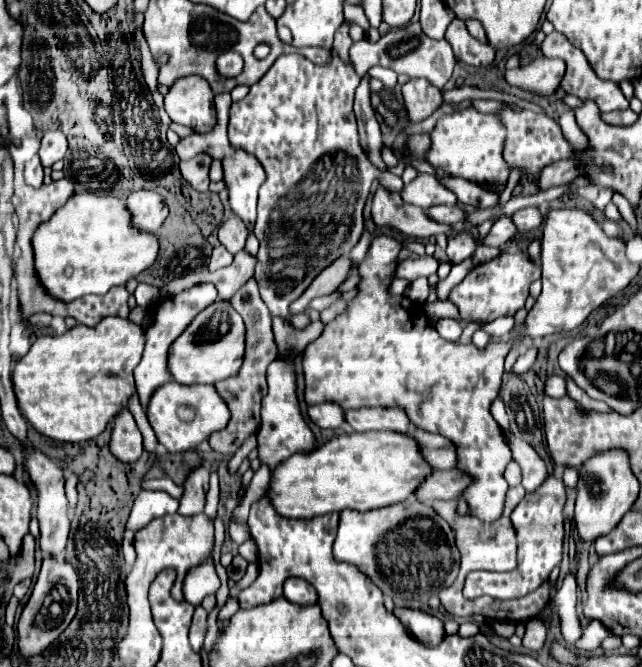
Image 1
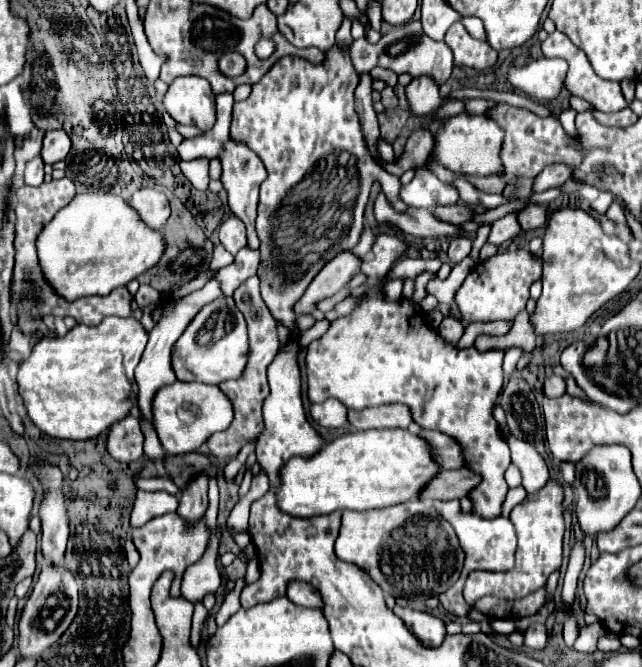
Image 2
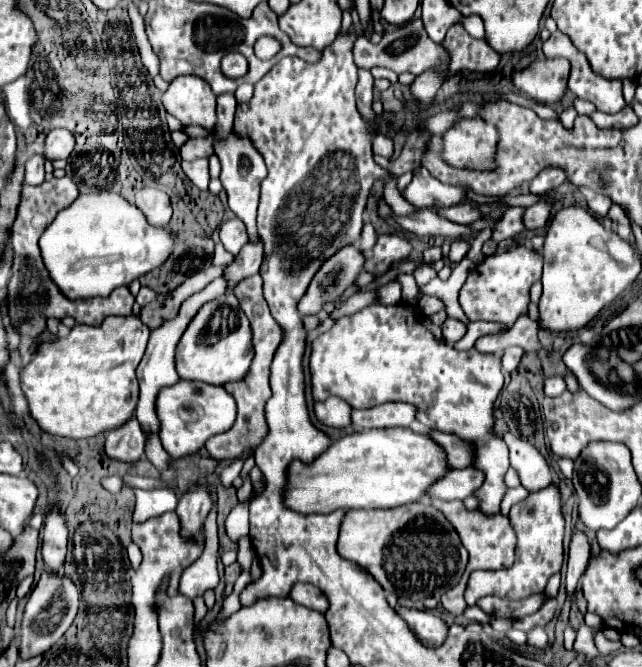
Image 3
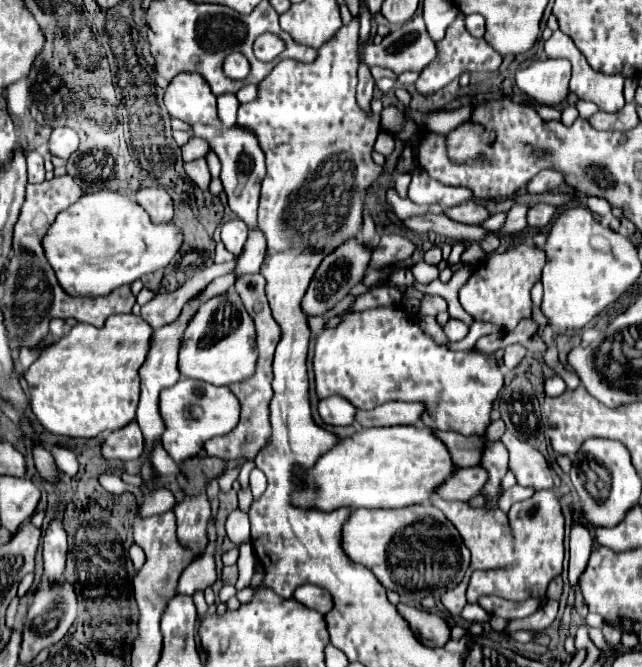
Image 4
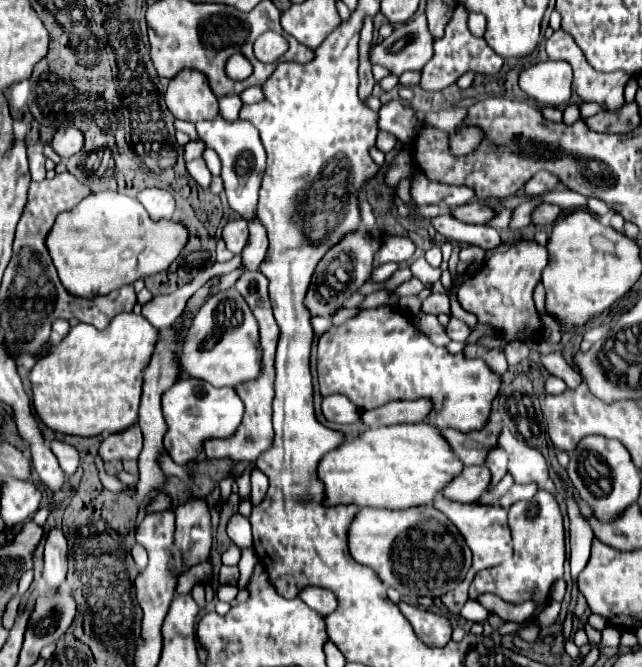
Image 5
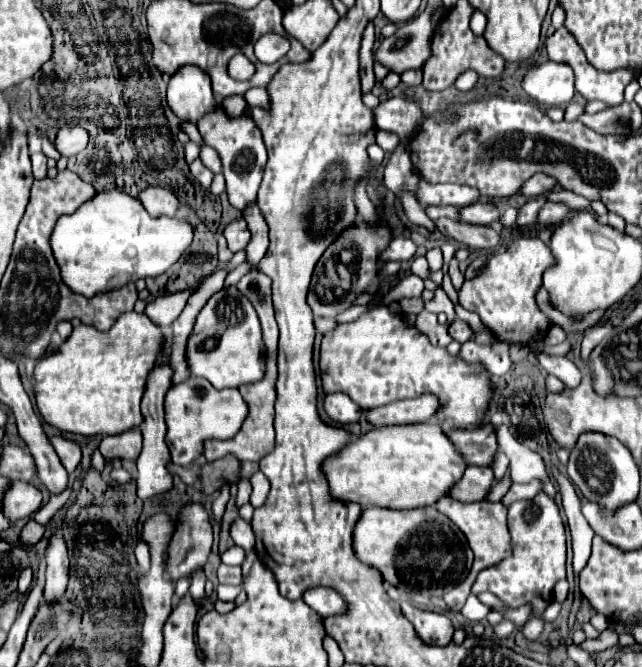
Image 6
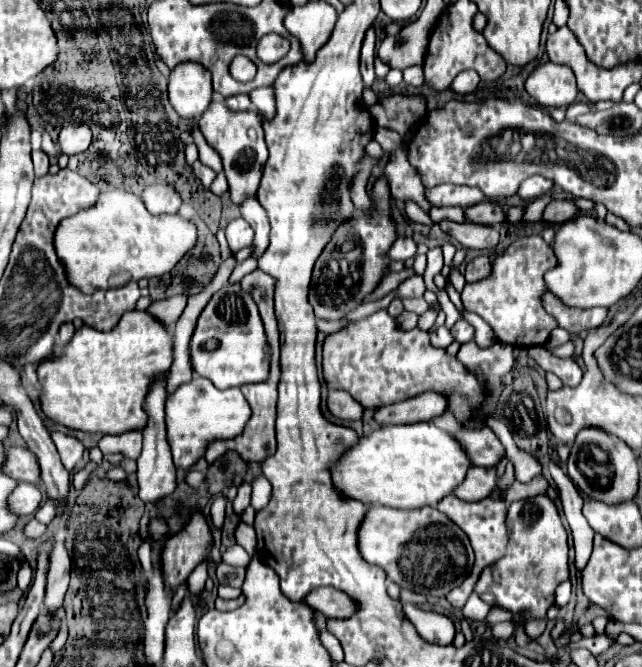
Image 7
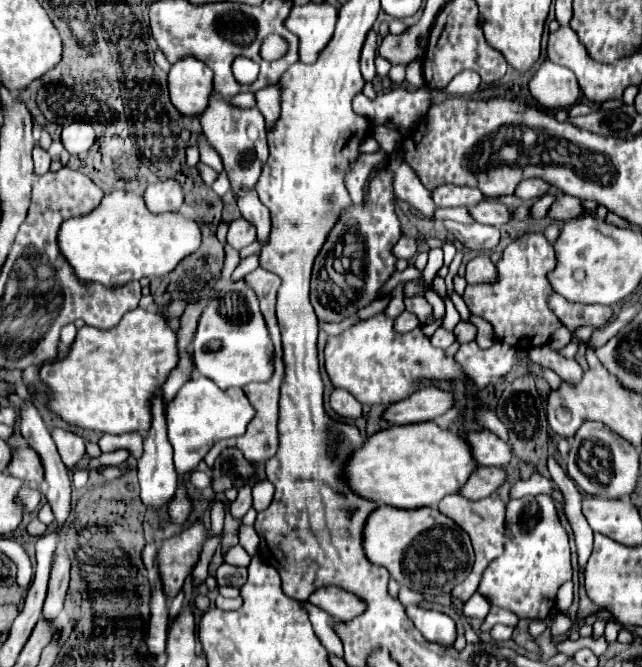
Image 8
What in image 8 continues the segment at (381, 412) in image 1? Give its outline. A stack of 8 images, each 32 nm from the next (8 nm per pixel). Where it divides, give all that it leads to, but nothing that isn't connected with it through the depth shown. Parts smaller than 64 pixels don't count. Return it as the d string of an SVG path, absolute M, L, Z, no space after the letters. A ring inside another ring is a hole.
M424 388L396 404L390 404L382 412L382 420L388 424L414 424L428 422L442 416L454 406L454 394L436 388Z

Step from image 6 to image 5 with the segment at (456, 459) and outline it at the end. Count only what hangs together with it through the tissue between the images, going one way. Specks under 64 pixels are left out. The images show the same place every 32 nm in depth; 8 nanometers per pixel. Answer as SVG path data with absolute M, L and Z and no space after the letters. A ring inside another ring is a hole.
M400 424L400 426L380 426L368 428L354 438L346 438L338 448L328 452L318 468L316 476L324 484L322 504L326 508L338 504L356 504L370 508L412 508L430 504L432 498L460 474L462 462L456 460L448 442L440 436L432 424Z

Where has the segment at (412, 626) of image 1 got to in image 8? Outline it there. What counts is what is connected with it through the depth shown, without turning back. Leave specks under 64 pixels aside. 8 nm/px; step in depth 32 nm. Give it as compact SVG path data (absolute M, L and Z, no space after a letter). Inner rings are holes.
M406 606L406 614L428 642L436 642L442 646L454 644L456 626L450 616L436 610L424 610L420 606Z

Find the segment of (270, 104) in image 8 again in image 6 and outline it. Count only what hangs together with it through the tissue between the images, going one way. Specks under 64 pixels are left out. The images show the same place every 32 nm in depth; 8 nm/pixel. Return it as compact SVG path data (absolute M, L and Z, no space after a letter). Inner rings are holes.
M250 88L246 94L244 94L246 102L252 106L252 104L266 104L268 102L268 96L266 96L266 90L264 88Z

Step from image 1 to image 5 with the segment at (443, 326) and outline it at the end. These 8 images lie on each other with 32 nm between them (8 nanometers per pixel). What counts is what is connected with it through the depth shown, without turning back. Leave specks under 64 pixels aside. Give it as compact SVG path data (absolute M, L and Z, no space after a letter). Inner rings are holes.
M450 318L448 326L446 326L446 334L450 336L450 340L462 342L462 340L466 340L466 338L468 338L470 328L468 328L462 320L458 320L458 318Z

